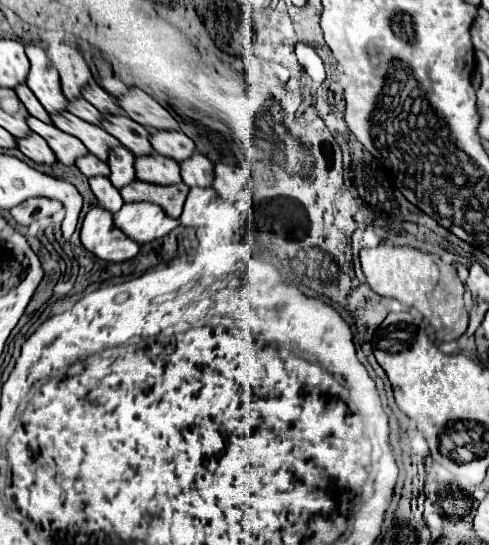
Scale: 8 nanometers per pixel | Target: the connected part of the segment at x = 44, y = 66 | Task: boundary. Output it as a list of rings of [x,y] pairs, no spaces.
[[[27,44],[25,52],[27,52],[27,58],[31,62],[27,86],[33,90],[37,100],[43,104],[43,108],[49,114],[59,114],[59,112],[67,110],[67,98],[61,92],[59,74],[51,66],[47,52],[35,44]]]

